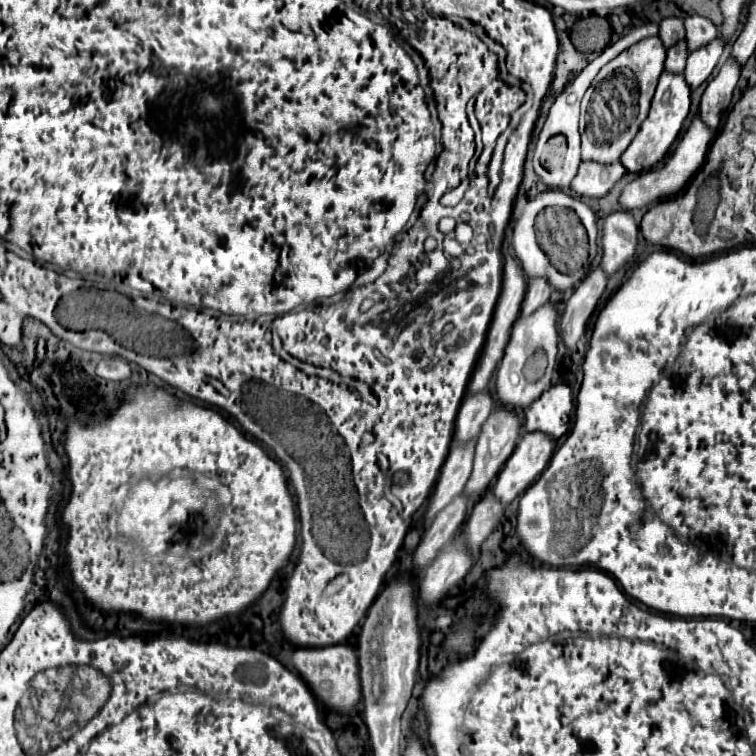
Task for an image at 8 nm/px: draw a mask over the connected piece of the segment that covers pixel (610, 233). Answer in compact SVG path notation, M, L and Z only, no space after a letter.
M615 211L603 223L603 261L601 267L613 275L629 257L635 255L639 227L629 211Z

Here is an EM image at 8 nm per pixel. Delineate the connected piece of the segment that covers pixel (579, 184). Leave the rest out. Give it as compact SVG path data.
M583 161L579 165L579 173L577 177L573 179L571 183L571 189L577 193L577 195L583 195L583 197L605 197L613 185L625 175L625 167L621 161L617 163L609 163L609 165L603 165L603 163L595 163L595 161Z

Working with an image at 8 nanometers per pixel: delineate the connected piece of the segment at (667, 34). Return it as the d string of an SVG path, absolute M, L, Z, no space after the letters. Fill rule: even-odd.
M667 17L659 23L659 37L663 41L665 47L671 47L673 43L681 41L685 37L685 27L683 27L683 19L679 17Z

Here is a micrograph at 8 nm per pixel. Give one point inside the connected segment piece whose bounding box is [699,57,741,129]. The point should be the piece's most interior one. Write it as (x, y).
(717, 96)

